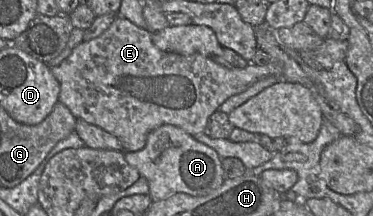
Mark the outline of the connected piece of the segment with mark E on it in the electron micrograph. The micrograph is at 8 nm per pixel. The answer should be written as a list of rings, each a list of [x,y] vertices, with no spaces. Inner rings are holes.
[[[116,16],[109,28],[100,36],[89,41],[82,41],[73,49],[67,59],[65,59],[60,65],[51,67],[50,70],[60,85],[59,102],[64,104],[76,119],[81,118],[116,136],[122,143],[124,152],[135,152],[143,149],[146,145],[148,134],[162,125],[177,126],[191,136],[203,133],[210,115],[218,110],[220,105],[228,98],[245,91],[249,86],[263,78],[270,76],[281,78],[282,74],[282,67],[274,61],[262,66],[250,63],[244,69],[230,69],[217,64],[212,58],[201,54],[182,56],[176,53],[161,51],[153,44],[152,34],[149,31],[141,29],[129,20],[118,16]]]

